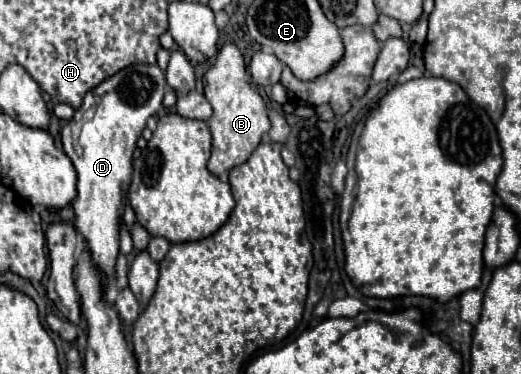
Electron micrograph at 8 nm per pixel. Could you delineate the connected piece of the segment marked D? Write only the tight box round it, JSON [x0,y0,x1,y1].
[61,64,165,290]

